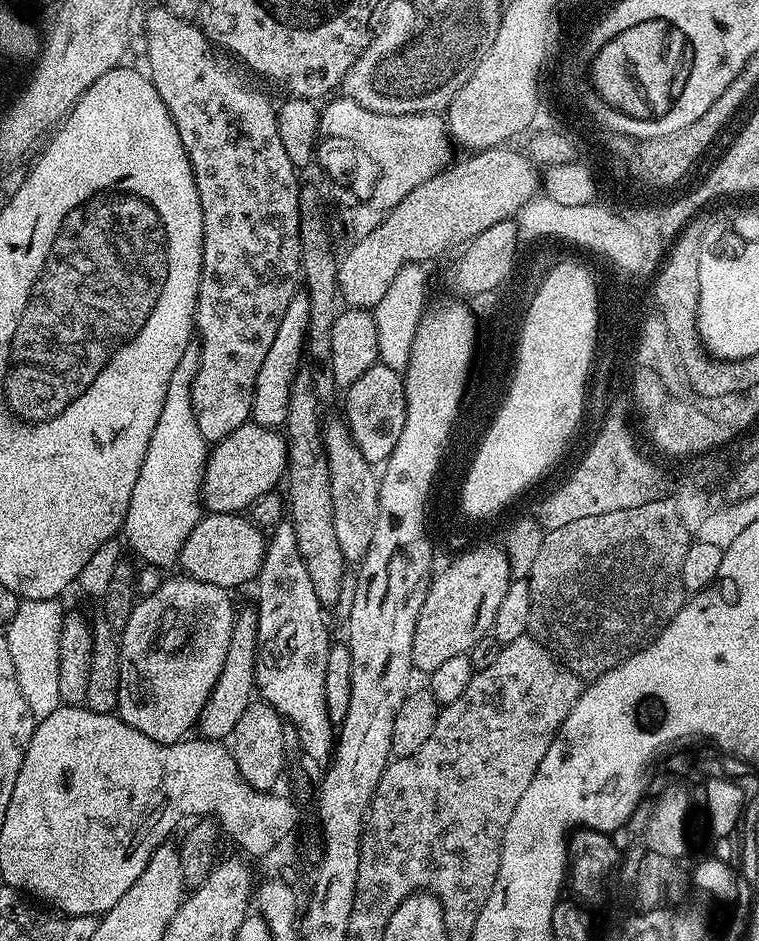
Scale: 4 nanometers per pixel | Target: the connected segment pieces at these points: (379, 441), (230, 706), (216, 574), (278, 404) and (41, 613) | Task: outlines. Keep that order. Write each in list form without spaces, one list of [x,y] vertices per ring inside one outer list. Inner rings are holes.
[[[377,363],[358,382],[351,384],[343,393],[344,413],[342,419],[348,425],[348,433],[354,438],[358,450],[362,450],[362,458],[372,465],[383,465],[398,442],[398,434],[402,434],[402,426],[406,418],[406,402],[404,401],[404,382],[401,373],[390,370],[385,364]]]
[[[255,607],[240,608],[236,613],[234,630],[230,634],[230,647],[226,650],[226,662],[222,665],[222,674],[218,674],[218,682],[206,702],[200,715],[198,732],[205,740],[227,741],[231,737],[234,726],[238,726],[238,718],[253,703],[256,692],[256,651],[258,642],[259,614]]]
[[[235,512],[204,514],[181,548],[178,568],[183,575],[193,576],[198,582],[235,590],[239,584],[248,584],[251,580],[253,583],[259,577],[265,547],[265,533],[247,515]]]
[[[297,294],[290,302],[286,314],[282,314],[282,326],[278,326],[274,346],[270,346],[270,354],[266,354],[262,361],[262,370],[258,370],[258,378],[254,382],[251,423],[276,430],[286,422],[286,410],[290,410],[290,390],[294,386],[296,371],[302,367],[306,356],[309,310],[307,295]]]
[[[59,599],[21,600],[14,618],[6,624],[10,658],[14,662],[14,674],[18,678],[22,698],[26,698],[26,706],[30,706],[32,715],[37,721],[45,720],[50,714],[54,714],[56,708],[61,707],[58,694],[58,638],[62,634],[62,622],[66,615],[66,608],[63,608],[60,603]]]

